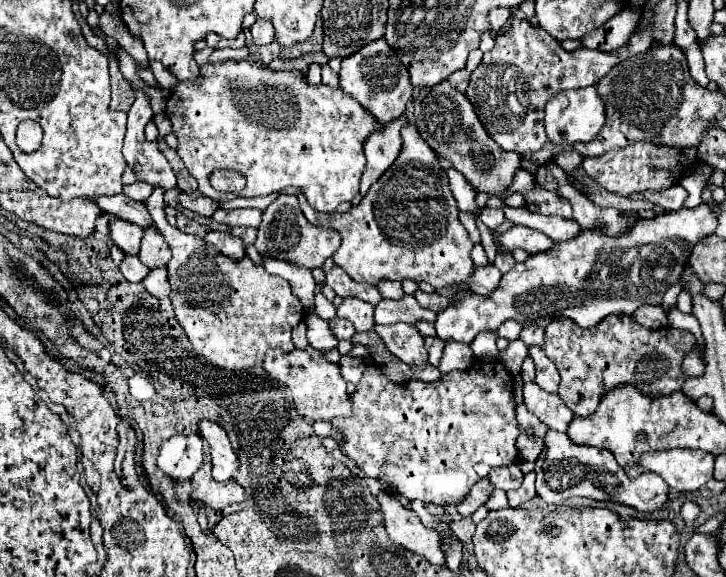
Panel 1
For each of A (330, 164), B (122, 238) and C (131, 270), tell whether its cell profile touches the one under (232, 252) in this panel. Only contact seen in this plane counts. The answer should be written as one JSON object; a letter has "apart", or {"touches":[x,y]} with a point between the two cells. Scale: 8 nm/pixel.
{"A":"apart","B":"apart","C":"apart"}

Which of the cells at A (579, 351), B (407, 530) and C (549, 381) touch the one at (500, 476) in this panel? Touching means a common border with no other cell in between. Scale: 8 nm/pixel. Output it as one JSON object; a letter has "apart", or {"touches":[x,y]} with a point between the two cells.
{"A":"apart","B":"apart","C":"apart"}

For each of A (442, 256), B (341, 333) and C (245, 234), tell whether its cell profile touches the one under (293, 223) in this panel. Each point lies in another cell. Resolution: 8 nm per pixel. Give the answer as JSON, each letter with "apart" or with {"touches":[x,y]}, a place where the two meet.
{"A":{"touches":[319,225]},"B":"apart","C":{"touches":[256,235]}}

